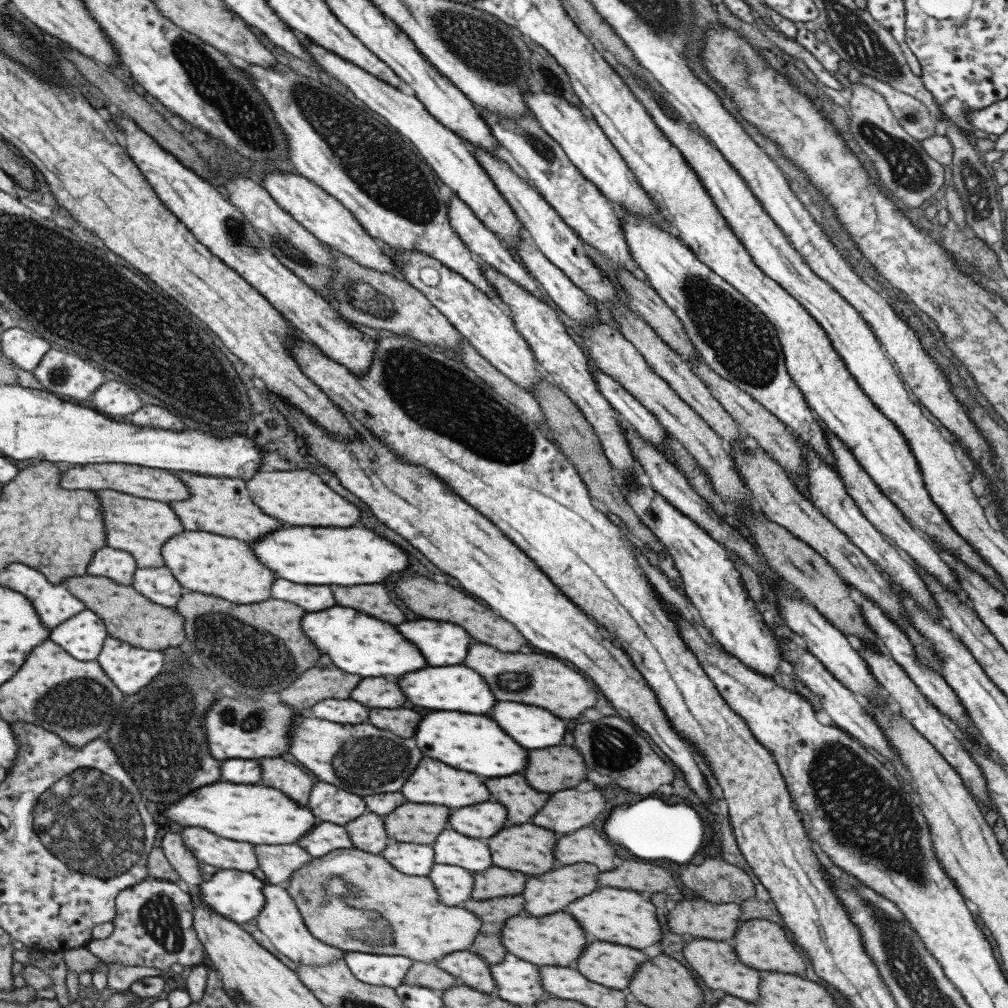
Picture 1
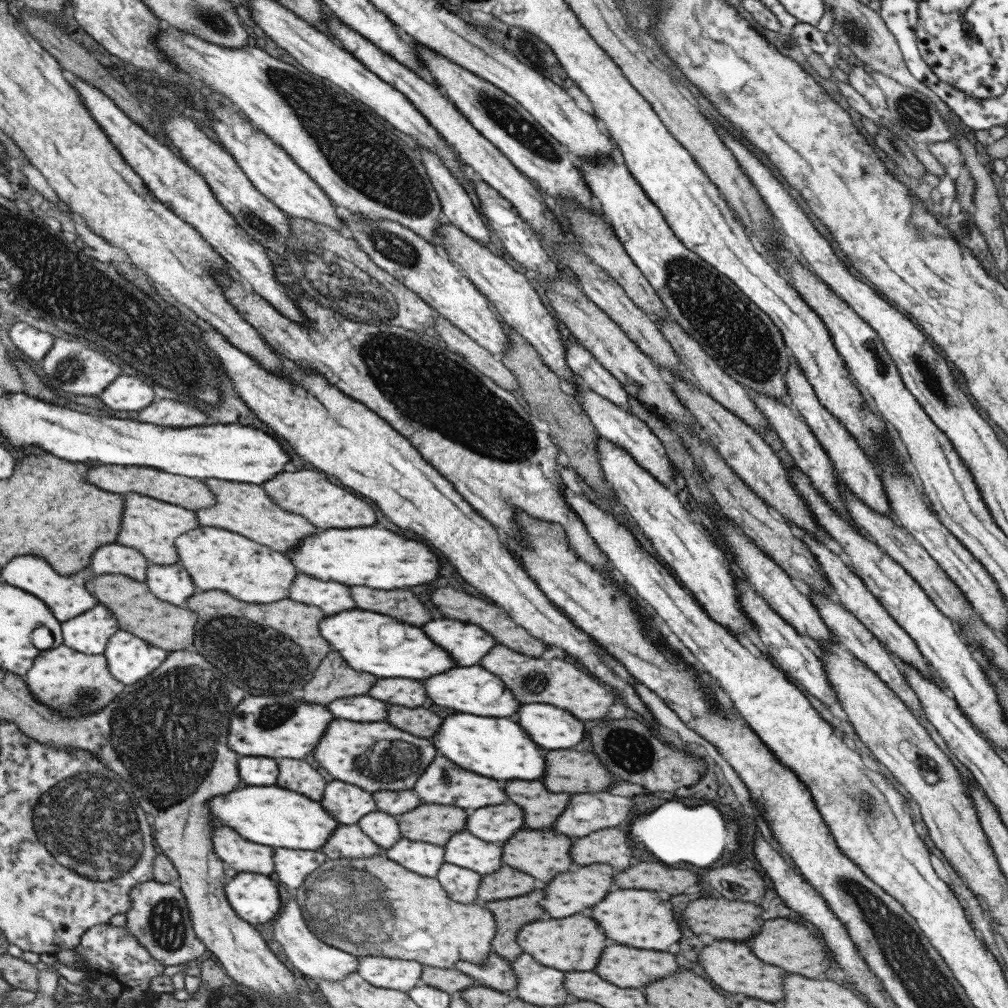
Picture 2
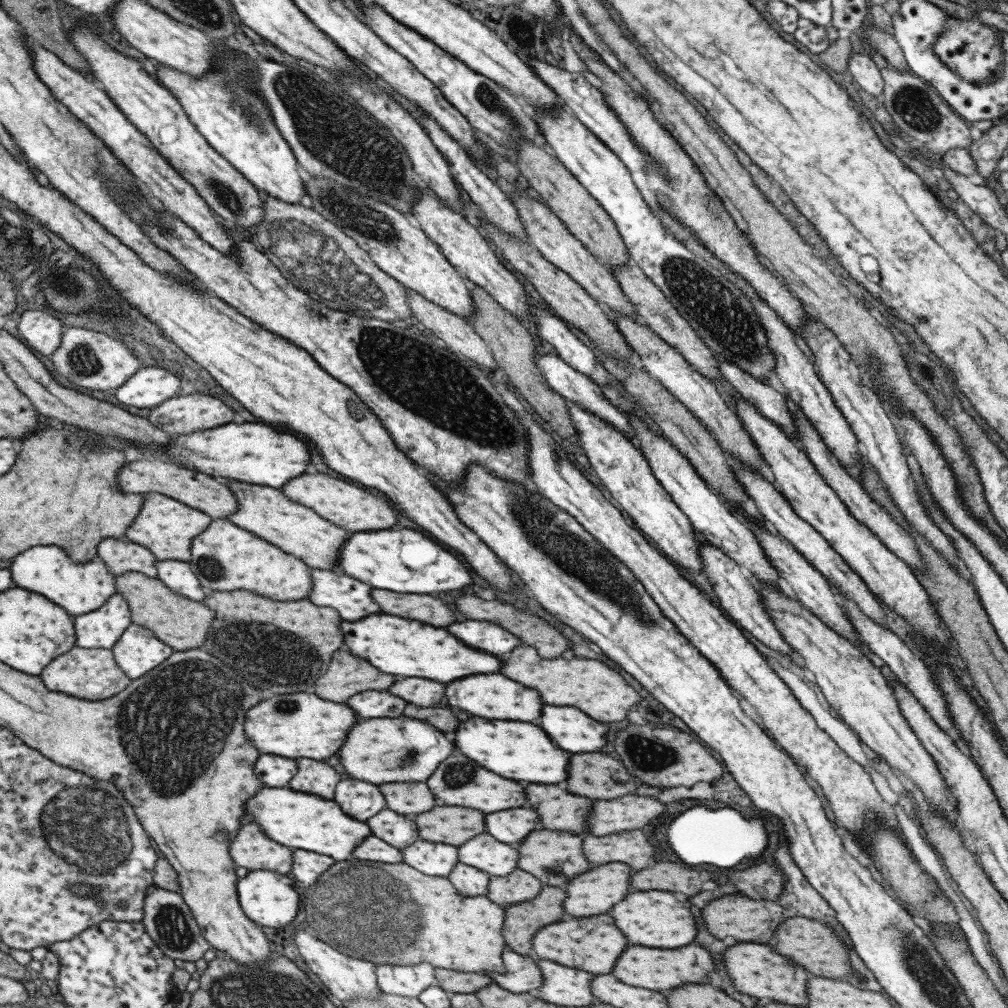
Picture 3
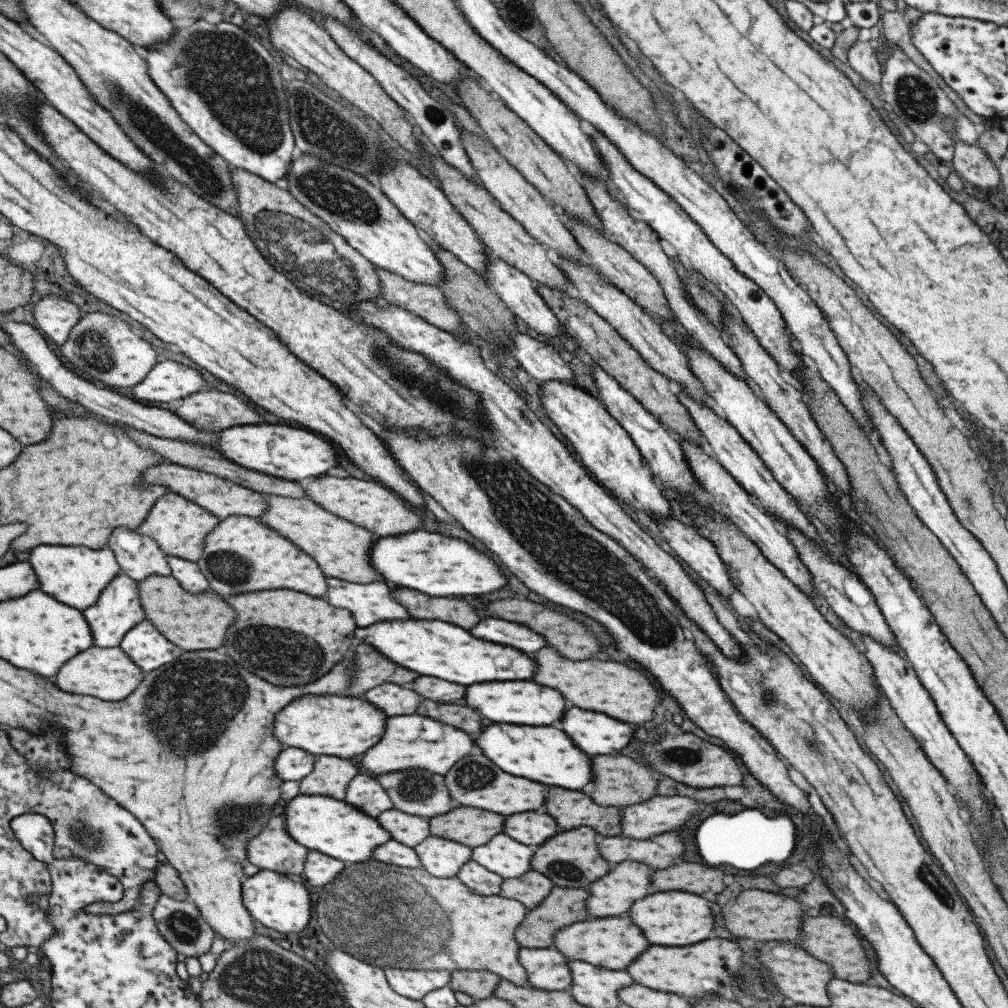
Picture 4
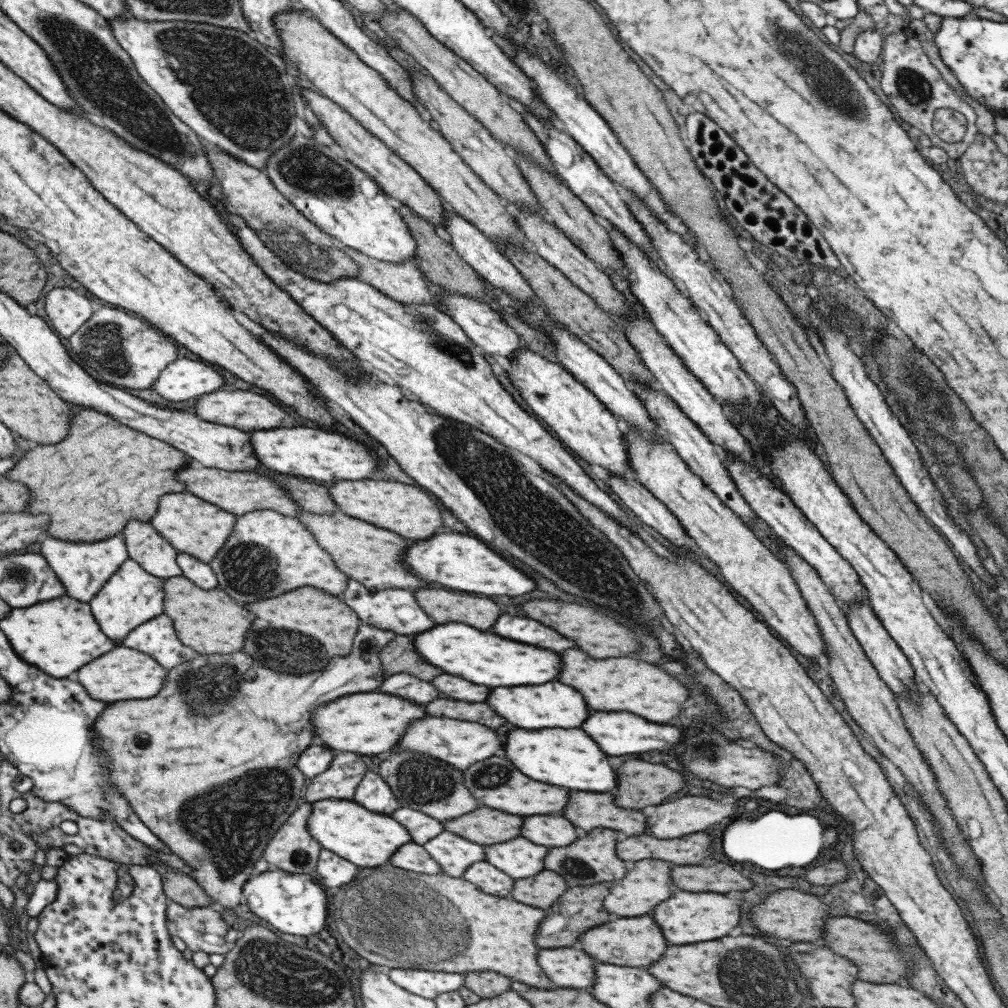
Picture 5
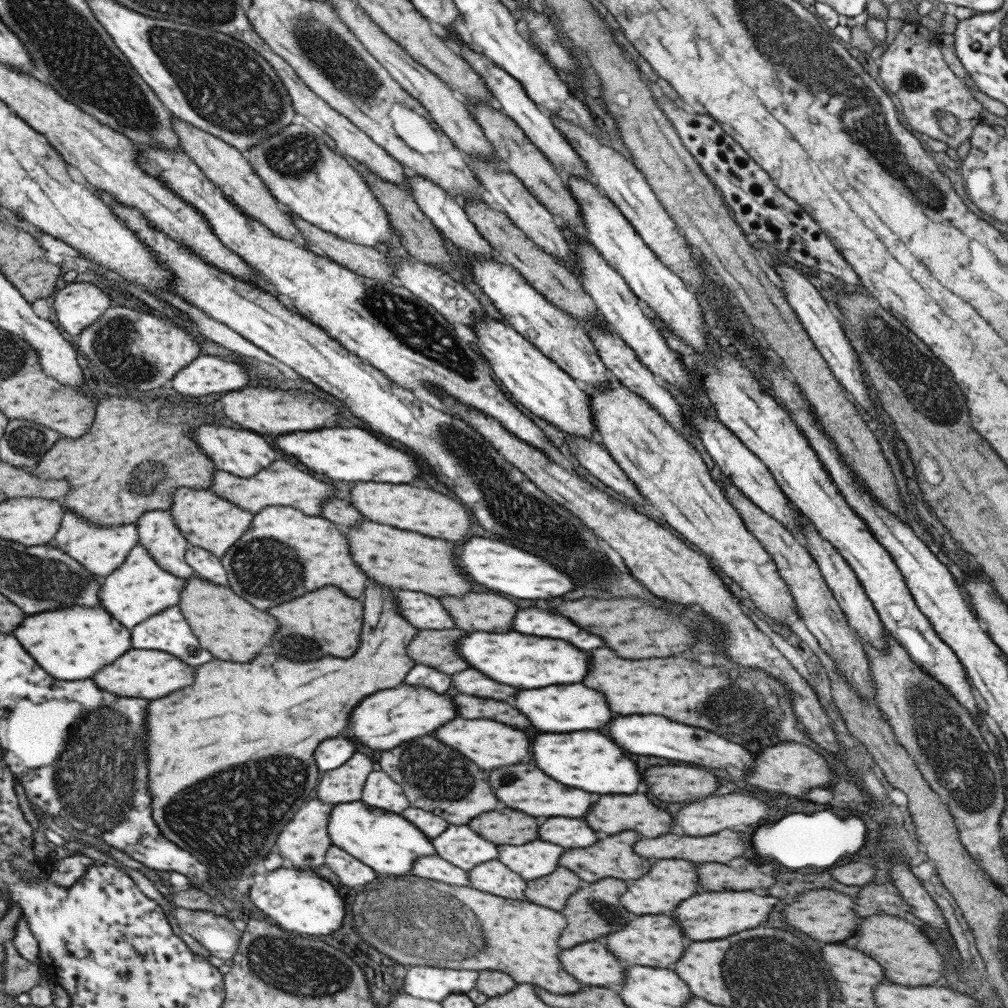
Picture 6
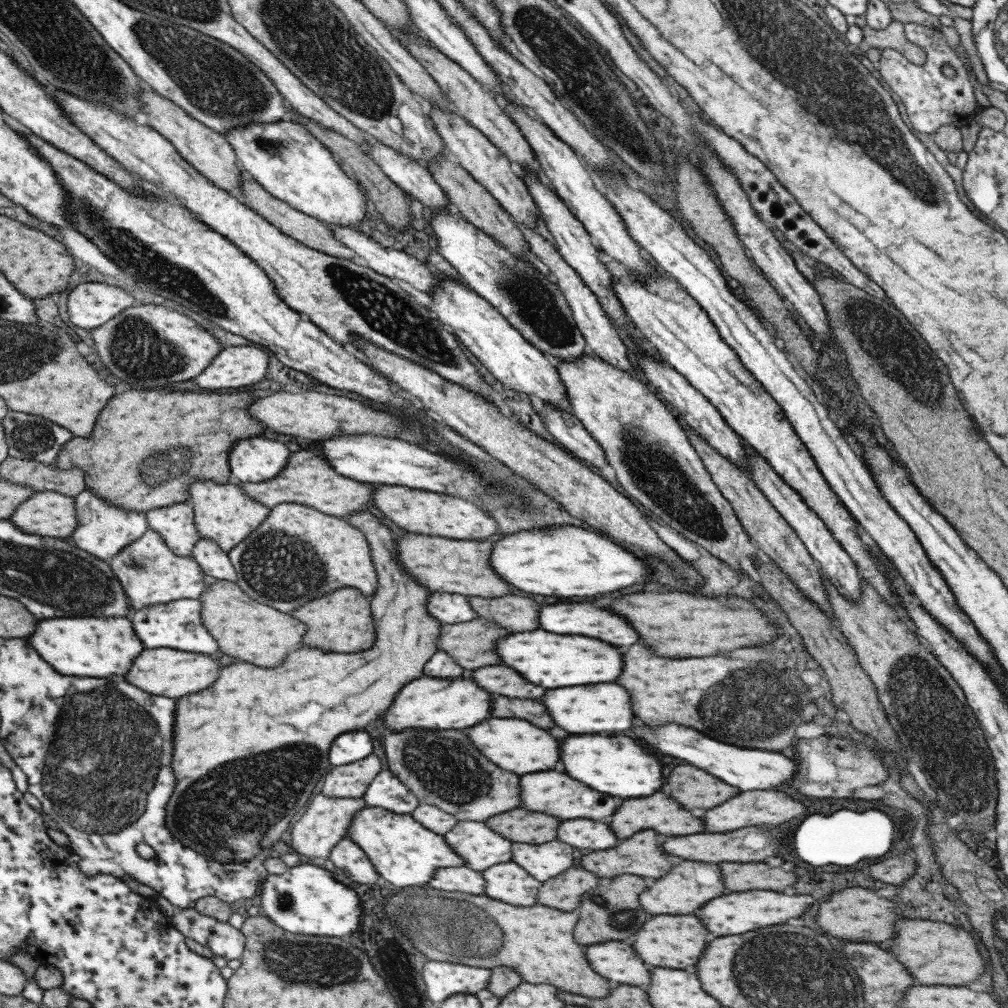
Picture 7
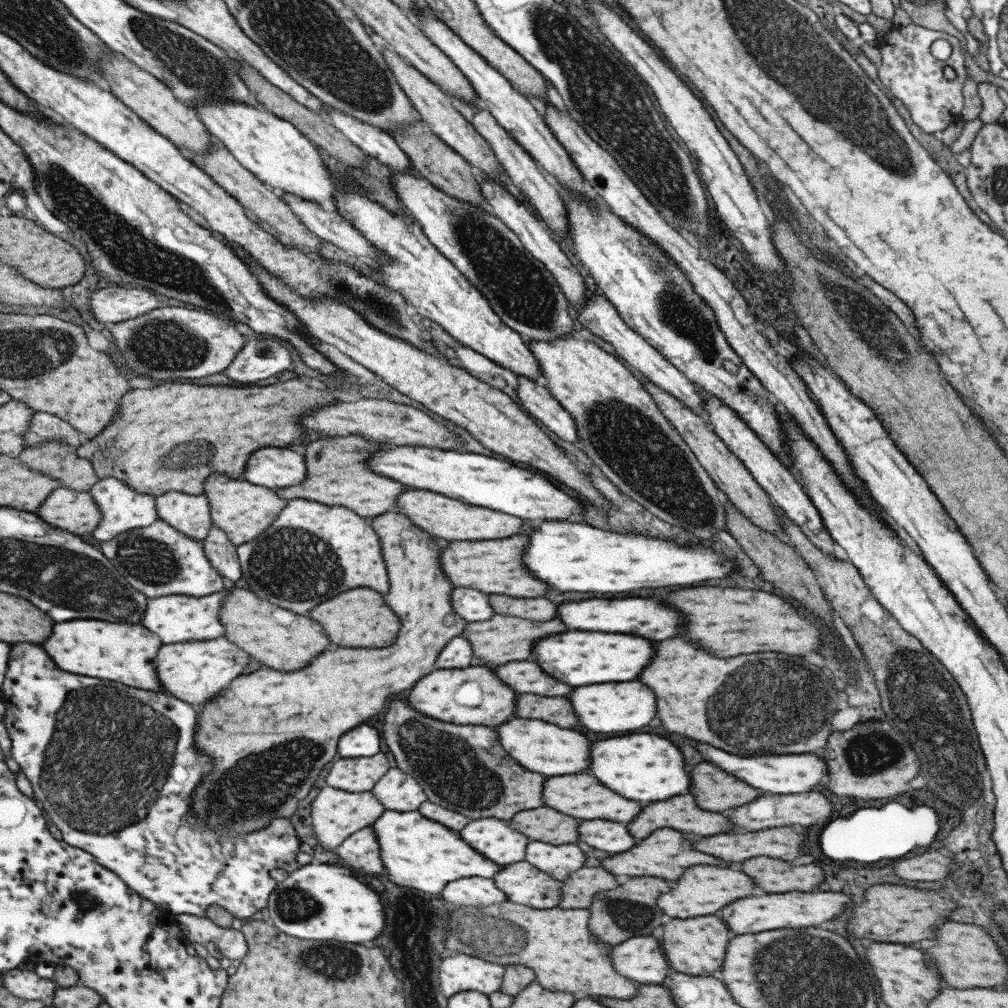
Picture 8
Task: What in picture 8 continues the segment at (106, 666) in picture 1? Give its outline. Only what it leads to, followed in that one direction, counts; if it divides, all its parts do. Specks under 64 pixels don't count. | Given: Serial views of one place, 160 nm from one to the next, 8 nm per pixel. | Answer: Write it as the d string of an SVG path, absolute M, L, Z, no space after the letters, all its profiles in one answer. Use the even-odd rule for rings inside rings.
M228 584L219 592L207 596L169 595L148 598L140 625L159 638L161 645L215 640L224 634L223 625L219 622L219 609L227 595Z

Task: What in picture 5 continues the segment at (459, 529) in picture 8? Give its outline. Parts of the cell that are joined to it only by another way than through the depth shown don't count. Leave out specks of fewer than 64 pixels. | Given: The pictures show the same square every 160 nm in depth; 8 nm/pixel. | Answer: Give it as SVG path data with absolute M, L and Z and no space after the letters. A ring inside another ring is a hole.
M372 479L335 480L327 490L343 514L394 532L400 537L419 541L444 530L437 504L415 486Z

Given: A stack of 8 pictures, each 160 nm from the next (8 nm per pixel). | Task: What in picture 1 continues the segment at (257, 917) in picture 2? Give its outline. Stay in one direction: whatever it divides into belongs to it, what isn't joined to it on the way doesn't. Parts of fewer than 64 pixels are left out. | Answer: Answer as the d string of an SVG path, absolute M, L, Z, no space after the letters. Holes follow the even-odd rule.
M219 869L211 878L199 885L202 903L207 905L215 914L235 921L238 925L255 919L264 905L264 896L262 893L265 881L257 879L250 872L241 872L239 870Z

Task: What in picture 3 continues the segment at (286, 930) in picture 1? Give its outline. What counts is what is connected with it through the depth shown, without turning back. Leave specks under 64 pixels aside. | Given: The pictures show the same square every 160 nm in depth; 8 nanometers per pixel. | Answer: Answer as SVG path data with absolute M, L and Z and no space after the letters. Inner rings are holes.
M297 930L295 932L295 946L306 964L307 968L333 992L339 1000L352 1000L352 998L378 998L380 990L376 983L375 967L365 959L359 960L340 953L338 950L319 942L317 938L311 938L307 932Z

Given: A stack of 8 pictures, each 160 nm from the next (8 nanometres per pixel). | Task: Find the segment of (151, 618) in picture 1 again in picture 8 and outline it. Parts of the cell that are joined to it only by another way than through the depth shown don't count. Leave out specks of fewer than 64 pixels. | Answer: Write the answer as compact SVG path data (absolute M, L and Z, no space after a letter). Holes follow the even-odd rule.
M241 584L228 585L228 595L219 609L219 622L223 625L225 640L241 648L251 660L275 671L299 671L333 645L327 640L323 628L306 615L298 615L285 608L260 599Z

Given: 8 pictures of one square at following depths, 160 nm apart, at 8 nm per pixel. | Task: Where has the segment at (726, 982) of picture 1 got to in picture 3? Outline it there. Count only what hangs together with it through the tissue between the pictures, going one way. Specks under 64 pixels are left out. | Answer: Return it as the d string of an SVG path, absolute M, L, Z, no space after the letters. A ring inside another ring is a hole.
M737 944L725 950L723 954L723 964L725 970L731 978L731 984L735 990L741 994L749 994L753 998L771 998L781 1004L791 1004L791 1006L803 1006L807 1004L807 994L805 994L805 984L807 984L807 972L787 958L775 954L769 946L765 944Z

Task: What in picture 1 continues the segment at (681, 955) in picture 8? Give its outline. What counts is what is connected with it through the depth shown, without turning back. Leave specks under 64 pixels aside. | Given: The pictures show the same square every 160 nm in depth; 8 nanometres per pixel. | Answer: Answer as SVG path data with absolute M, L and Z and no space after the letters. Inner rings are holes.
M555 912L543 918L527 918L527 916L511 917L503 923L500 941L507 953L526 960L535 966L573 967L575 960L587 944L585 932L579 924L567 916L565 912Z

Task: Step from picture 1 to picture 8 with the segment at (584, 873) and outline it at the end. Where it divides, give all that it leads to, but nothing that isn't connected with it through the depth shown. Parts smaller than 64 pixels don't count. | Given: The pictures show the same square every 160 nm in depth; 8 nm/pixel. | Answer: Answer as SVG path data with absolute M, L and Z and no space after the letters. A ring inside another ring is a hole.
M697 864L697 866L687 868L687 872L683 872L683 876L677 880L677 884L669 892L665 892L657 898L657 904L667 916L693 918L693 916L715 914L725 904L731 904L733 900L743 898L743 896L751 896L753 892L755 892L755 884L743 872Z

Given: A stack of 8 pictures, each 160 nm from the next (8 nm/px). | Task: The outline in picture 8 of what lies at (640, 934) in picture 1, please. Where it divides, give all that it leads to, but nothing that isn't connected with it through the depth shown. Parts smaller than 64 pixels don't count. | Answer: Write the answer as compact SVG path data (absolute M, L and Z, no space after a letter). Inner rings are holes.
M785 892L785 894L767 894L767 896L751 896L751 898L739 898L731 904L727 904L719 916L727 924L727 928L733 935L755 934L765 930L777 928L803 928L823 924L839 916L845 906L851 902L849 896L841 892Z

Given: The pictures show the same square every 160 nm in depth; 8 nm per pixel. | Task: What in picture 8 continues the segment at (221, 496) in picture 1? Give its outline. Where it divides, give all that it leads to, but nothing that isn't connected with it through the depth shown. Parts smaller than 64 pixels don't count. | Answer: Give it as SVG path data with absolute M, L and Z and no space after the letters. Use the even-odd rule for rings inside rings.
M528 534L508 536L497 540L451 540L442 548L440 565L452 587L467 587L488 595L505 595L515 598L543 597L550 586L536 579L522 563Z

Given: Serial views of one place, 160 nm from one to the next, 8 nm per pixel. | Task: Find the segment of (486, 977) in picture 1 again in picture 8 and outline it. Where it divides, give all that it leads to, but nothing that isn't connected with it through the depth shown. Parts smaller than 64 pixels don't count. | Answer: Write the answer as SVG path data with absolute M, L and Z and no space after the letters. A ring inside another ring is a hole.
M657 934L636 936L612 945L611 966L621 976L641 985L661 985L673 971Z

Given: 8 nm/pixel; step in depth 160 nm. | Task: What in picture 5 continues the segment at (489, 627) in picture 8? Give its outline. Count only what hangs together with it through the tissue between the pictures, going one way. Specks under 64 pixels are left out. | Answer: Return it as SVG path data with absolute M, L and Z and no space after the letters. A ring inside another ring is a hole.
M396 635L395 640L388 642L387 647L381 648L379 660L383 664L383 672L387 676L395 672L411 672L411 676L419 676L419 680L430 681L439 676L441 670L427 664L413 648L411 635Z

